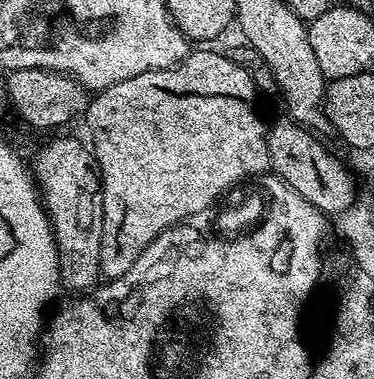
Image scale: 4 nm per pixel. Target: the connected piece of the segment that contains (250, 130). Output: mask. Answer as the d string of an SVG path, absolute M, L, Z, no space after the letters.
M197 50L190 51L188 58L182 64L176 64L174 68L155 70L147 74L135 74L135 78L127 78L127 82L115 82L115 86L104 88L90 99L83 113L83 120L89 123L89 136L93 139L91 151L97 158L97 167L101 174L101 193L103 194L102 277L114 280L127 274L127 270L135 266L139 254L143 254L146 246L159 234L193 218L189 216L199 215L204 208L212 206L213 200L219 199L220 201L233 188L257 178L260 172L270 171L267 120L265 124L260 110L257 109L257 99L259 99L258 90L253 85L251 74L247 74L243 66L235 66L235 62L231 62L227 54L221 53L220 56L217 52L197 52Z

